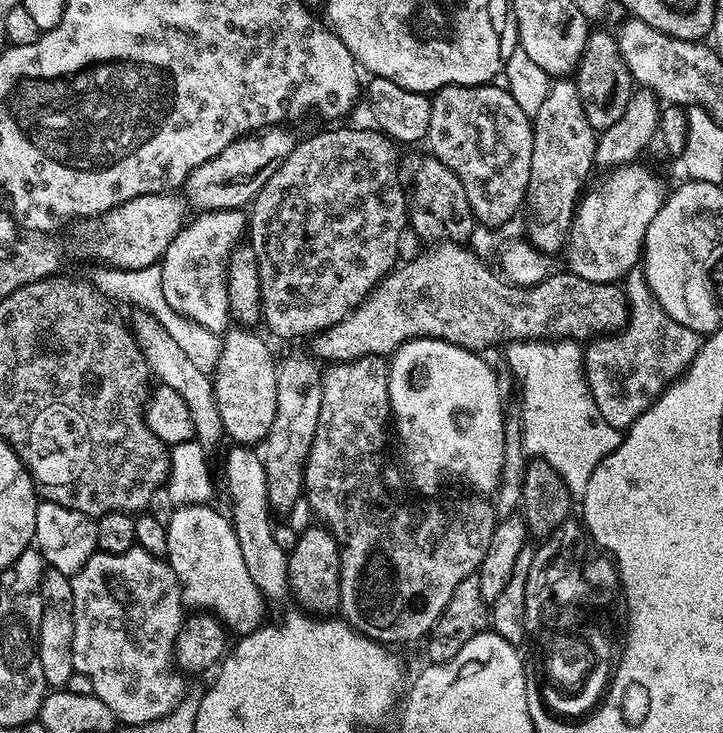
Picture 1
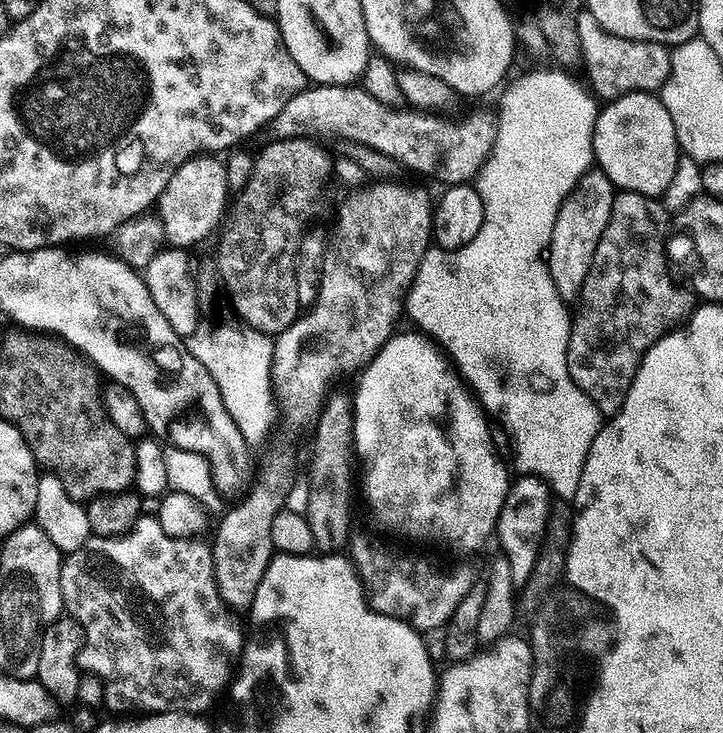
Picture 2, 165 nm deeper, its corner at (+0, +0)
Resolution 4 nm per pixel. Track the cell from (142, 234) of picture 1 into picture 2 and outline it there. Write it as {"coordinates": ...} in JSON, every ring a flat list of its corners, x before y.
{"coordinates":[[216,154,191,156,185,164,178,166,158,201,158,215,164,223,167,243,173,248,188,250,191,244,206,239,212,231,213,235,221,227,229,200,225,161]]}

